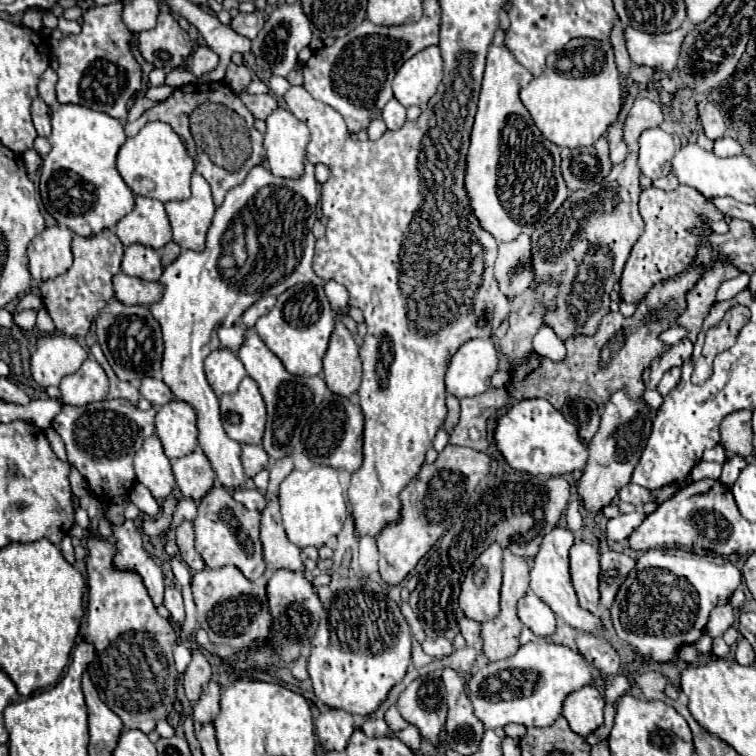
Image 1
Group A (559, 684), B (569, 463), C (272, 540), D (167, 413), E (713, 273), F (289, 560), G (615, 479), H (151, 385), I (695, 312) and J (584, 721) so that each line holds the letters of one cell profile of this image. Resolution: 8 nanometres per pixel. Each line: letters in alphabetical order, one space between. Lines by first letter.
A
B
C F
D
E I
G
H
J

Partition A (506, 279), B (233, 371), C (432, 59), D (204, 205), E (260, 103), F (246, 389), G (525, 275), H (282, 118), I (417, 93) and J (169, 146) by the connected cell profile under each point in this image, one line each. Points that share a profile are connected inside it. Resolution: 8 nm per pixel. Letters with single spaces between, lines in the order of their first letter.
A G
B
C I
D
E
F
H
J

